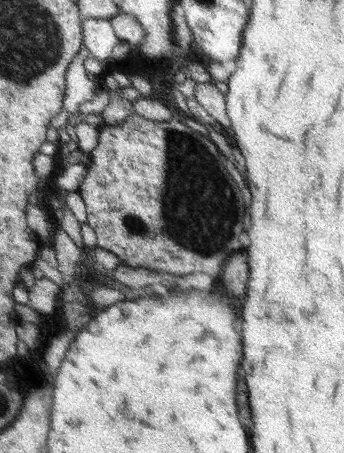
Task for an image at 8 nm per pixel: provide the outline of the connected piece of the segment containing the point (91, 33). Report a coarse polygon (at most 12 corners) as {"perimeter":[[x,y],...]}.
{"perimeter":[[110,20],[84,23],[93,56],[104,64],[120,42]]}

